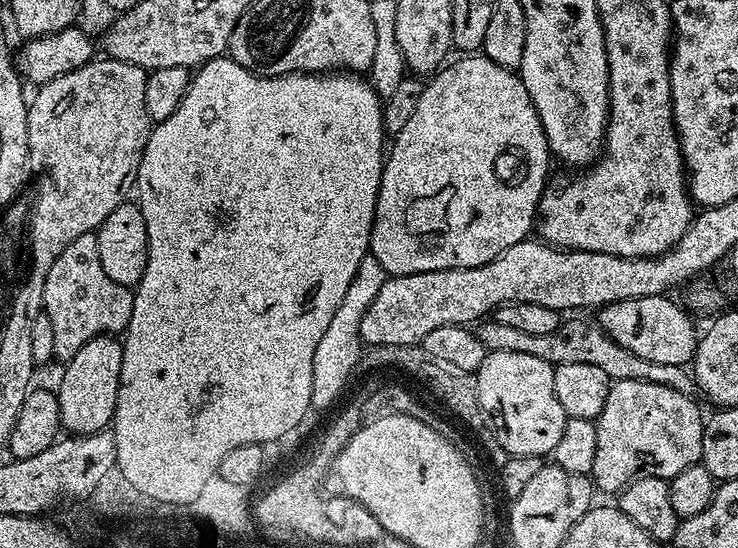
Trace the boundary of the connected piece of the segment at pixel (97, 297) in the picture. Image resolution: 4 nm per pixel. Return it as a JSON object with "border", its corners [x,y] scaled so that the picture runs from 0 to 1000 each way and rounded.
{"border":[[[130,423],[100,434],[95,449],[73,471],[68,500],[62,500],[58,575],[68,580],[73,602],[73,651],[89,661],[117,631],[125,617],[167,608],[182,566],[180,527],[165,522],[138,493],[138,471],[133,471]]]}

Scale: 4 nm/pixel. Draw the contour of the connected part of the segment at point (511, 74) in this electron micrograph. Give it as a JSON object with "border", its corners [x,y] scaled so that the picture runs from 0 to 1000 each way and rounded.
{"border":[[[629,99],[618,108],[623,109],[598,122],[573,155],[556,219],[534,248],[520,296],[501,465],[512,471],[527,505],[661,482],[691,449],[717,436],[715,422],[729,401],[732,363],[745,328],[745,279],[713,157],[695,126],[675,120],[663,102]]]}

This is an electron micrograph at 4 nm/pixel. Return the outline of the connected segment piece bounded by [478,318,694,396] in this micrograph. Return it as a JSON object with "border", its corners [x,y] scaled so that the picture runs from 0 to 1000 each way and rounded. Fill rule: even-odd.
{"border":[[[661,580],[649,593],[648,611],[661,642],[701,642],[718,646],[724,653],[734,653],[734,661],[747,664],[771,664],[790,661],[798,668],[816,668],[824,692],[869,693],[886,697],[897,704],[908,704],[908,712],[919,712],[927,723],[938,723],[940,715],[940,688],[928,666],[898,664],[897,661],[875,661],[875,653],[864,653],[864,646],[854,646],[854,639],[837,631],[832,617],[827,617],[814,602],[812,589],[795,591],[791,584],[766,582],[756,602],[745,609],[713,609],[696,595],[686,595],[686,588],[675,588]]]}

